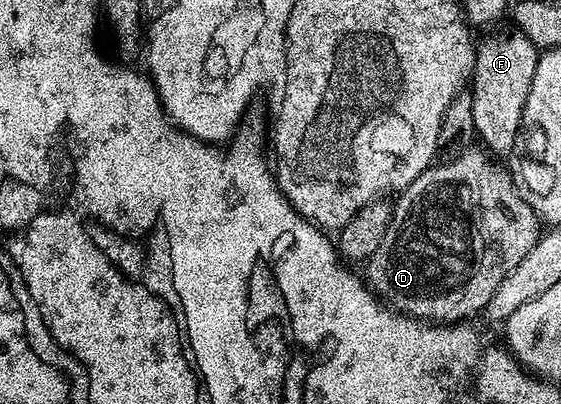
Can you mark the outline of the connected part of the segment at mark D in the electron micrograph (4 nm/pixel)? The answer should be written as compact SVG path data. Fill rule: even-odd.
M461 149L459 151L461 154L457 158L452 158L449 162L442 163L441 166L439 164L429 166L402 191L399 197L395 199L392 207L390 228L386 228L386 236L382 236L382 244L378 244L378 252L374 252L366 263L366 269L368 269L368 274L366 273L367 285L392 309L407 314L410 318L419 318L421 322L455 324L471 319L471 314L476 314L479 310L481 313L487 307L490 296L494 296L498 284L502 284L502 280L506 280L506 276L510 276L510 272L514 272L514 267L520 263L522 256L526 256L526 252L530 252L530 248L534 248L534 244L539 240L542 233L540 217L535 214L534 209L529 204L526 204L525 200L522 200L519 192L515 190L511 173L505 168L503 170L496 163L499 161L487 149L472 149Z

